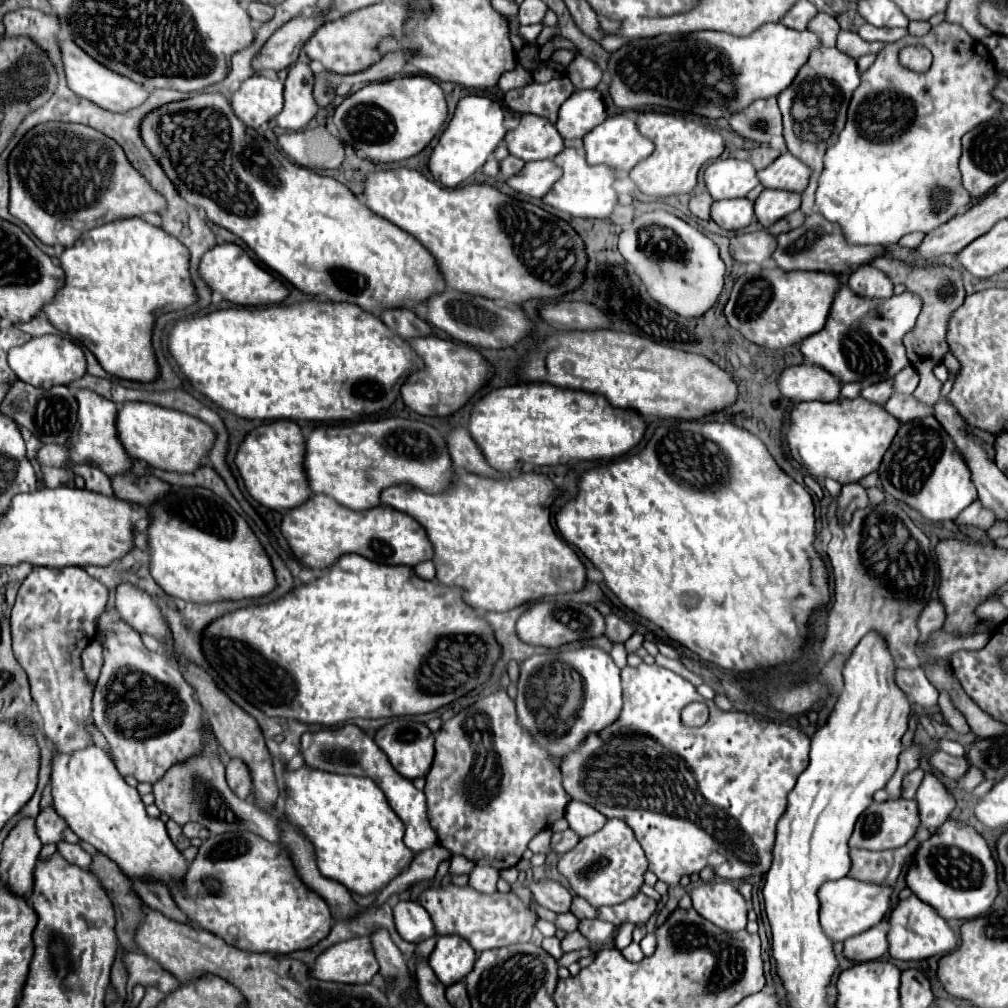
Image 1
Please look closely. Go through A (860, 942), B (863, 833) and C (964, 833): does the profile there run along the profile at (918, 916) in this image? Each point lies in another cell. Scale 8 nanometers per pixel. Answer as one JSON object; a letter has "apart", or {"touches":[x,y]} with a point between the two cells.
{"A":{"touches":[888,947]},"B":"apart","C":{"touches":[931,907]}}

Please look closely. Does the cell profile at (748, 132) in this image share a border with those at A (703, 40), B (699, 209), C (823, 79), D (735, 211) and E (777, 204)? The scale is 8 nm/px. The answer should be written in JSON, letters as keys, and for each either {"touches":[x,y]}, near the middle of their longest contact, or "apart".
{"A":{"touches":[751,103]},"B":"apart","C":{"touches":[781,115]},"D":"apart","E":"apart"}

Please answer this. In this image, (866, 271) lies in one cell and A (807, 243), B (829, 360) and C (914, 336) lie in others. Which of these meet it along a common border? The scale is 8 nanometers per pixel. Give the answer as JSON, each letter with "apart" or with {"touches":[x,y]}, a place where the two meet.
{"A":{"touches":[860,265]},"B":{"touches":[866,298]},"C":{"touches":[882,272]}}

